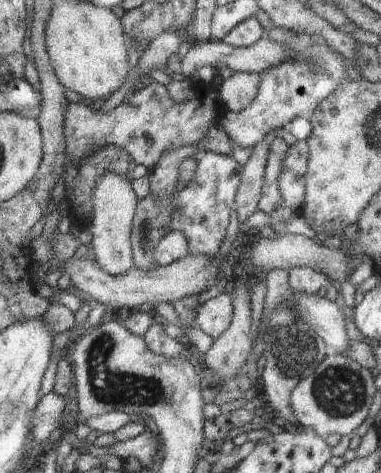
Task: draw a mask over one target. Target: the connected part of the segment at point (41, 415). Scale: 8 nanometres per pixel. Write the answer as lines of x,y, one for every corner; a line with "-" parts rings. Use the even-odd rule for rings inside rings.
53,391
40,399
31,418
30,432
35,444
47,440
53,430
60,426
66,405
67,401

